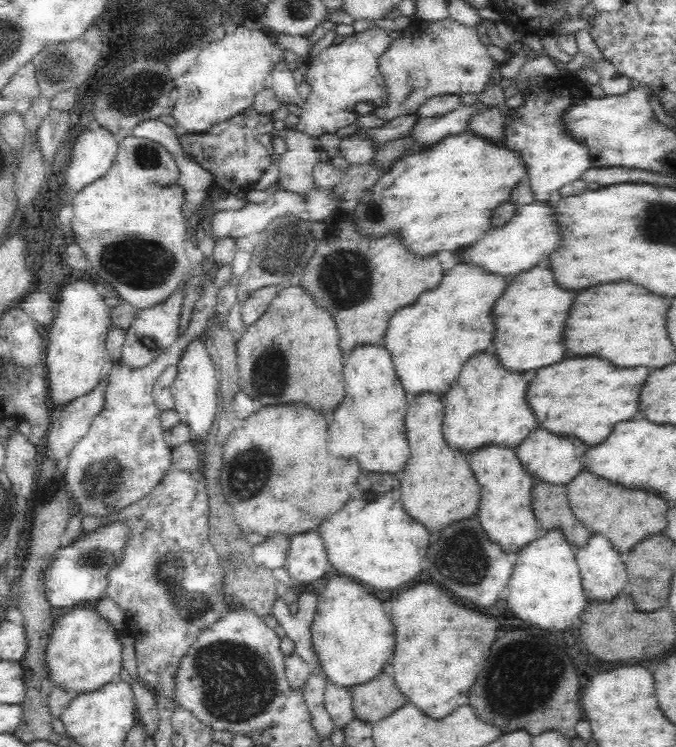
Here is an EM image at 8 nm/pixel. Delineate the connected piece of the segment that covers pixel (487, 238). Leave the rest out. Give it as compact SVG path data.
M531 202L517 206L515 215L508 222L500 226L491 224L482 238L479 238L473 245L455 251L456 265L477 268L481 272L504 279L516 276L518 272L530 270L534 266L542 265L558 238L547 216L549 206L548 202L546 204Z

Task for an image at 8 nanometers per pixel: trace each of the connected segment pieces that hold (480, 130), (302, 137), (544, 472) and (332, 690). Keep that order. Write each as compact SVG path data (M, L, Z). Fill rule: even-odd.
M488 105L488 112L472 118L470 122L471 133L497 146L508 149L508 135L506 135L506 120L499 113L497 106Z
M279 126L276 134L286 142L287 151L275 156L279 168L279 184L295 193L305 193L315 187L314 168L322 160L318 137L311 137L295 128Z
M536 428L533 434L516 450L516 458L522 467L522 473L527 474L535 482L545 482L554 486L566 486L582 472L582 455L587 447L574 438L556 437L547 430Z
M326 681L323 684L323 699L336 730L343 730L355 720L351 707L351 693L346 688L338 688Z

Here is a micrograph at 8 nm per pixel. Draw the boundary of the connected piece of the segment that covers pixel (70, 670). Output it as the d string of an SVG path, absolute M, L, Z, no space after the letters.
M75 607L58 617L45 648L47 677L53 688L59 688L72 696L96 692L118 679L122 670L119 637L105 624L94 609Z

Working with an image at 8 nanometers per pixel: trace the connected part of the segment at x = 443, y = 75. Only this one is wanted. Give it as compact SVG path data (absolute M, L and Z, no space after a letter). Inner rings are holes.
M414 17L410 25L402 31L402 38L396 40L393 48L380 58L380 71L386 81L387 95L384 104L376 108L375 114L380 119L390 122L398 116L417 112L426 100L433 96L464 93L478 95L498 76L499 66L500 62L490 55L474 27L467 28L451 18L432 22Z

